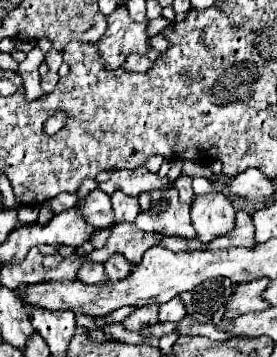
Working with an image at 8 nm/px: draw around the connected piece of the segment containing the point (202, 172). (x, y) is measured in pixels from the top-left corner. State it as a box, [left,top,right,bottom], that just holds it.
[183,161,213,178]

